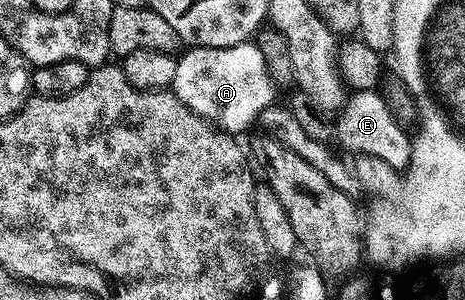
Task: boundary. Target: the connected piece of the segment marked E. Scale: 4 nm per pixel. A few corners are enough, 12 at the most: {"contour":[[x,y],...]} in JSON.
{"contour":[[353,90],[336,135],[357,156],[403,169],[409,132],[379,90]]}

